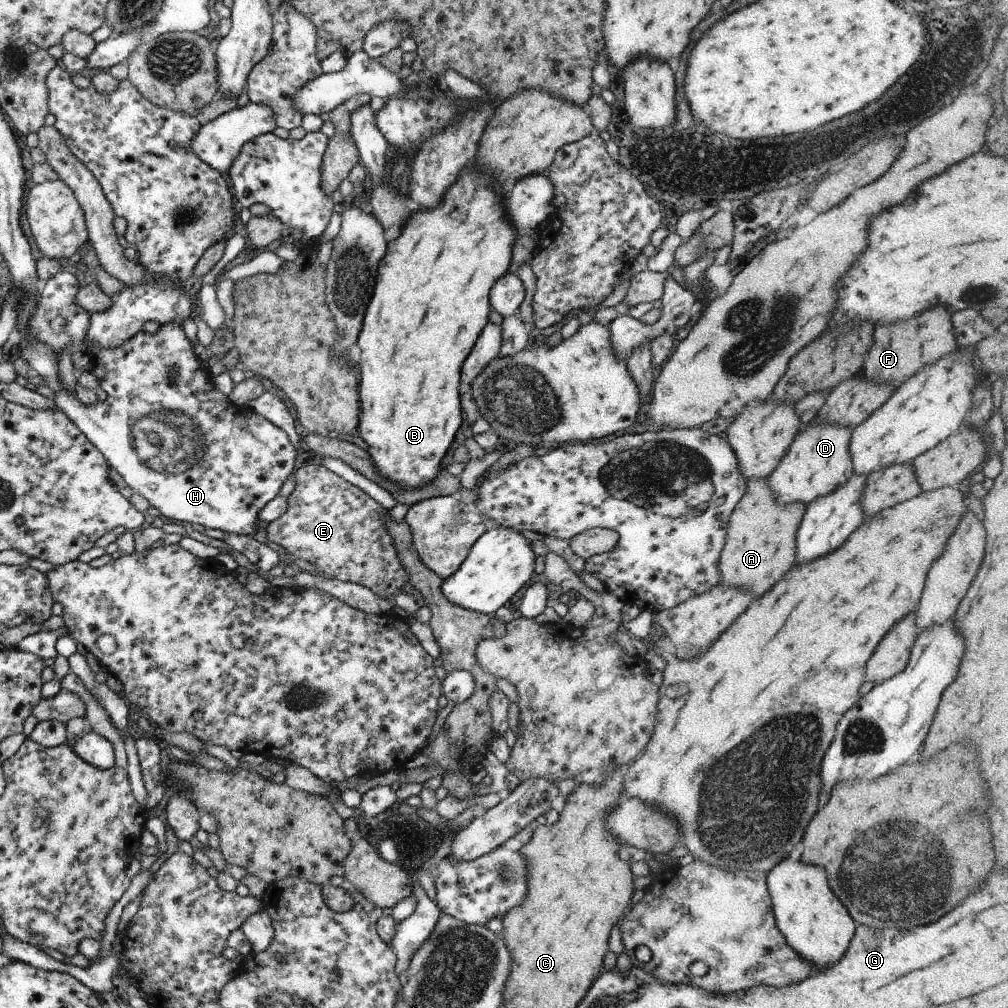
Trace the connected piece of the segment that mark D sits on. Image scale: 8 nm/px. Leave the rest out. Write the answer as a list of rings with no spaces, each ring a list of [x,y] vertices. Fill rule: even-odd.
[[[811,421],[801,426],[801,429],[787,446],[787,452],[769,474],[768,486],[777,504],[809,504],[823,494],[831,494],[837,486],[847,482],[853,471],[851,456],[849,456],[849,440],[853,427],[839,424],[811,424]]]

